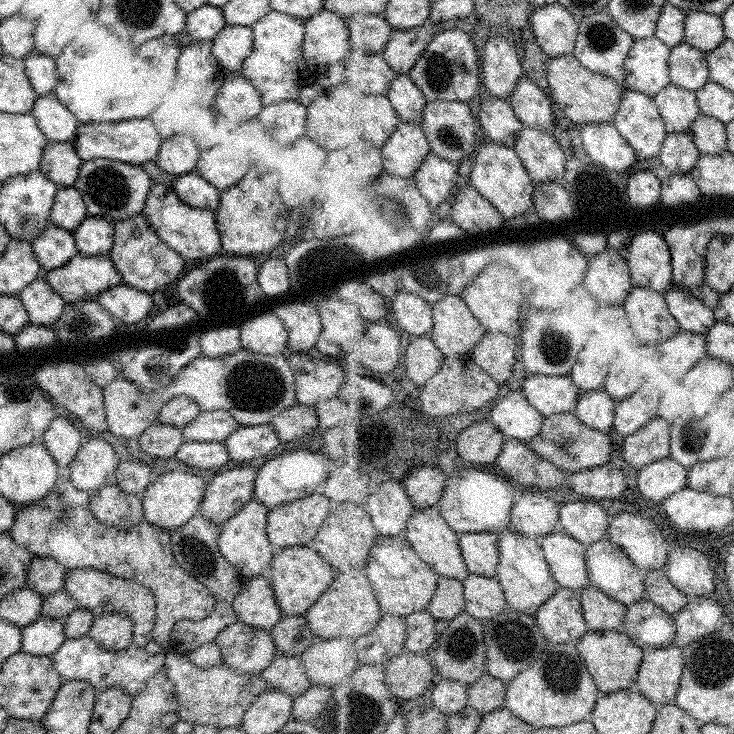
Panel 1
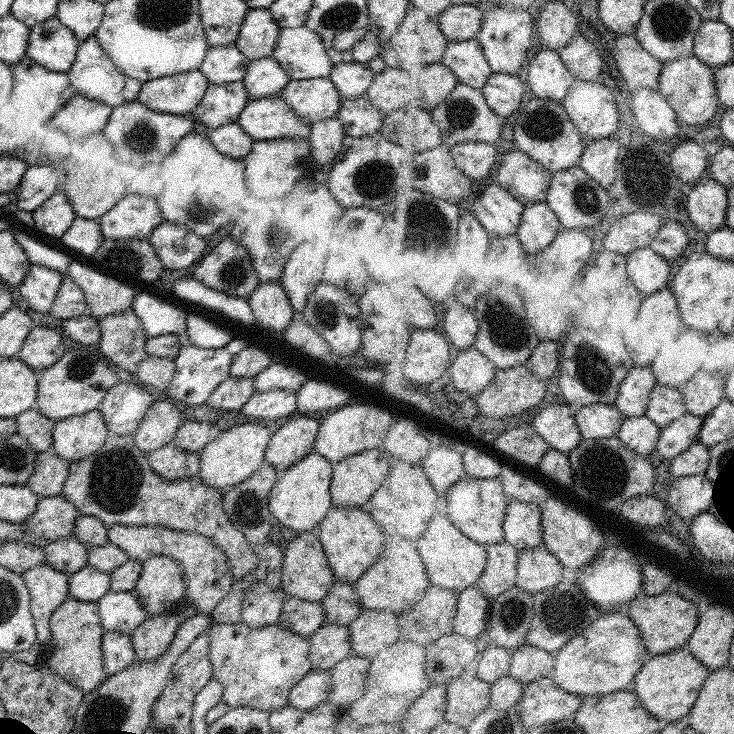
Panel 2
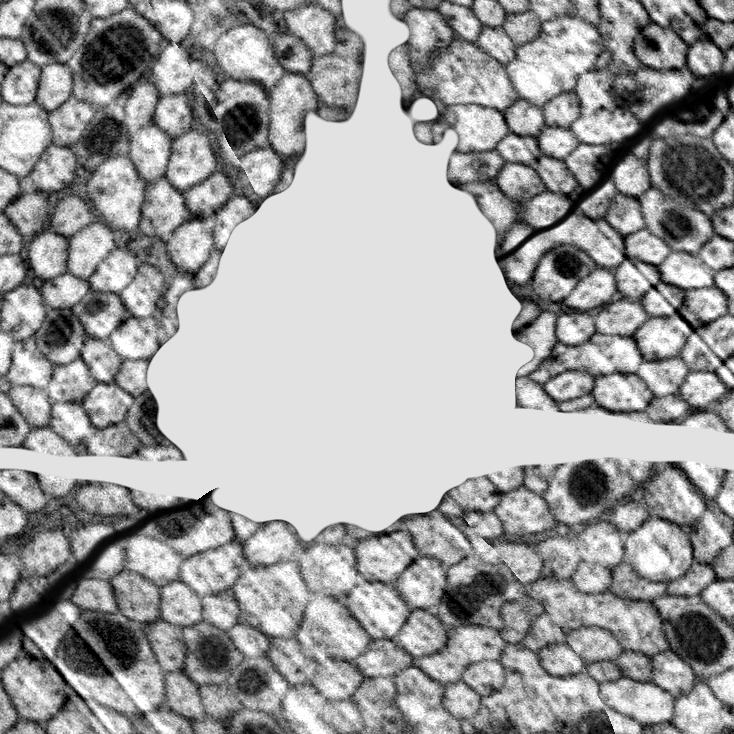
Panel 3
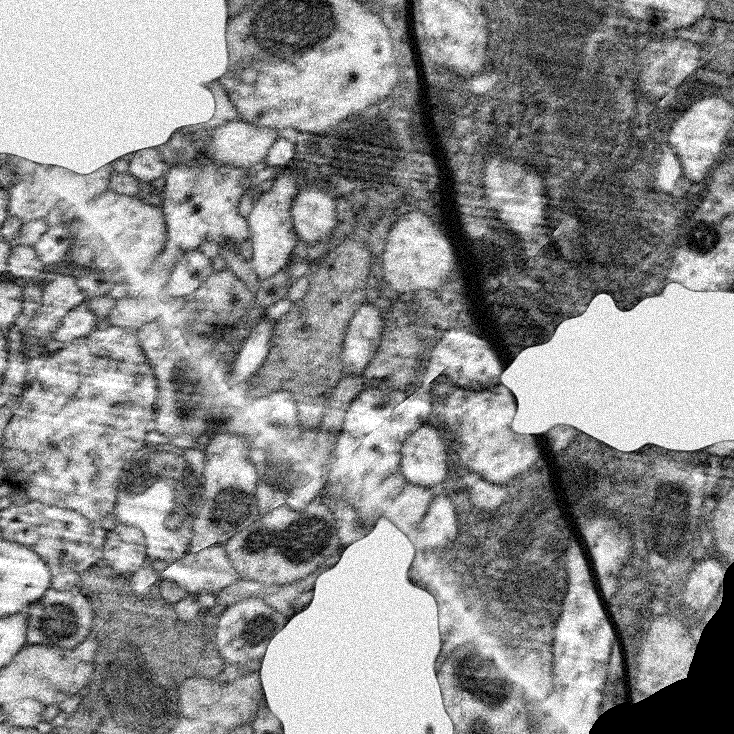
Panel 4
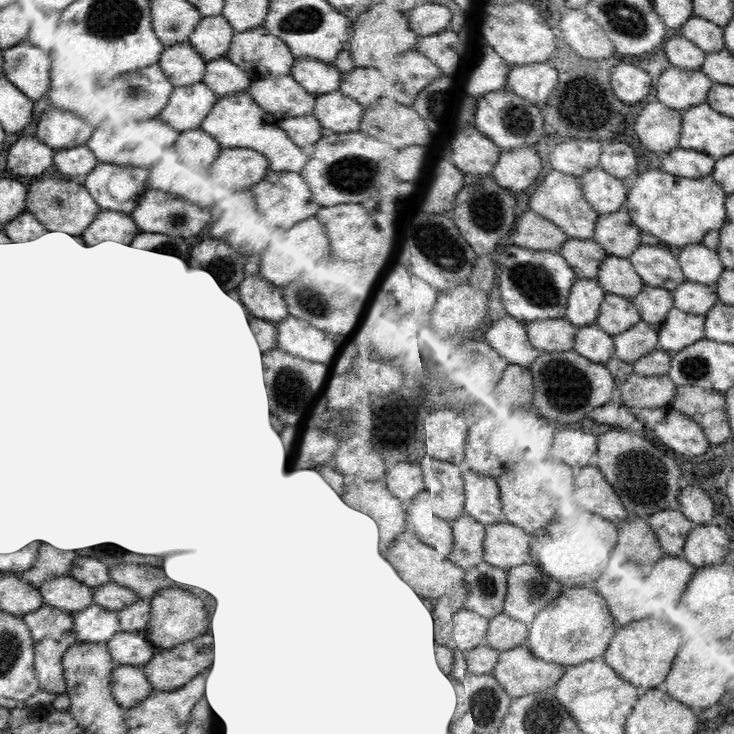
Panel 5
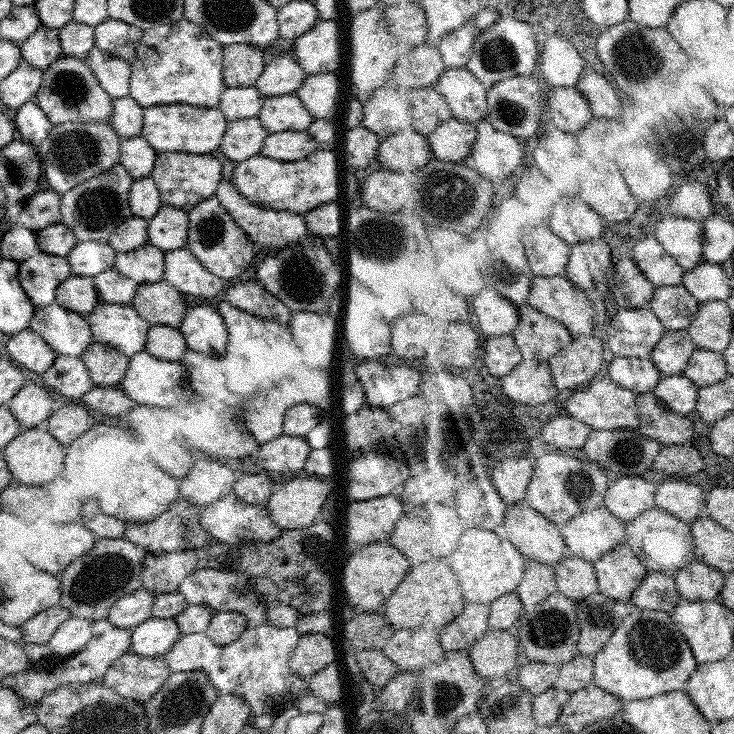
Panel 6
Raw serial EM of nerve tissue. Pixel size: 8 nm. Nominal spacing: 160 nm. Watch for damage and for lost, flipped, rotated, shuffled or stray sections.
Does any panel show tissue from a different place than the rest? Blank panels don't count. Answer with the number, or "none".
4

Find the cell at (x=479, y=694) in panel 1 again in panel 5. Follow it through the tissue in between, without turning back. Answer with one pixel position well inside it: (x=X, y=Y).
(x=505, y=633)

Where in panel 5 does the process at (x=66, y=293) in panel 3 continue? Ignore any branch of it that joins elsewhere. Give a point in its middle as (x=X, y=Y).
(x=618, y=233)

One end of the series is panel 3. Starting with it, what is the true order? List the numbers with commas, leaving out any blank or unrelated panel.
3, 6, 1, 2, 5

